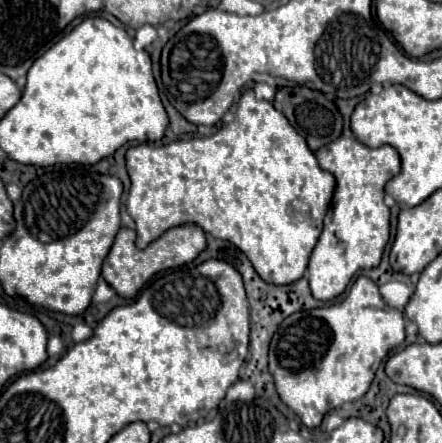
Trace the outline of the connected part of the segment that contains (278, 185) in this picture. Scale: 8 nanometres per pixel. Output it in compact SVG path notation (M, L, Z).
M251 89L241 95L235 119L215 135L173 141L169 145L141 143L129 147L125 159L131 177L127 211L137 225L139 249L145 249L151 241L177 225L195 223L205 233L211 233L211 237L225 239L239 247L259 277L271 285L291 285L303 277L337 185L335 177L319 167L313 151L289 125L285 115L269 101L255 99Z

